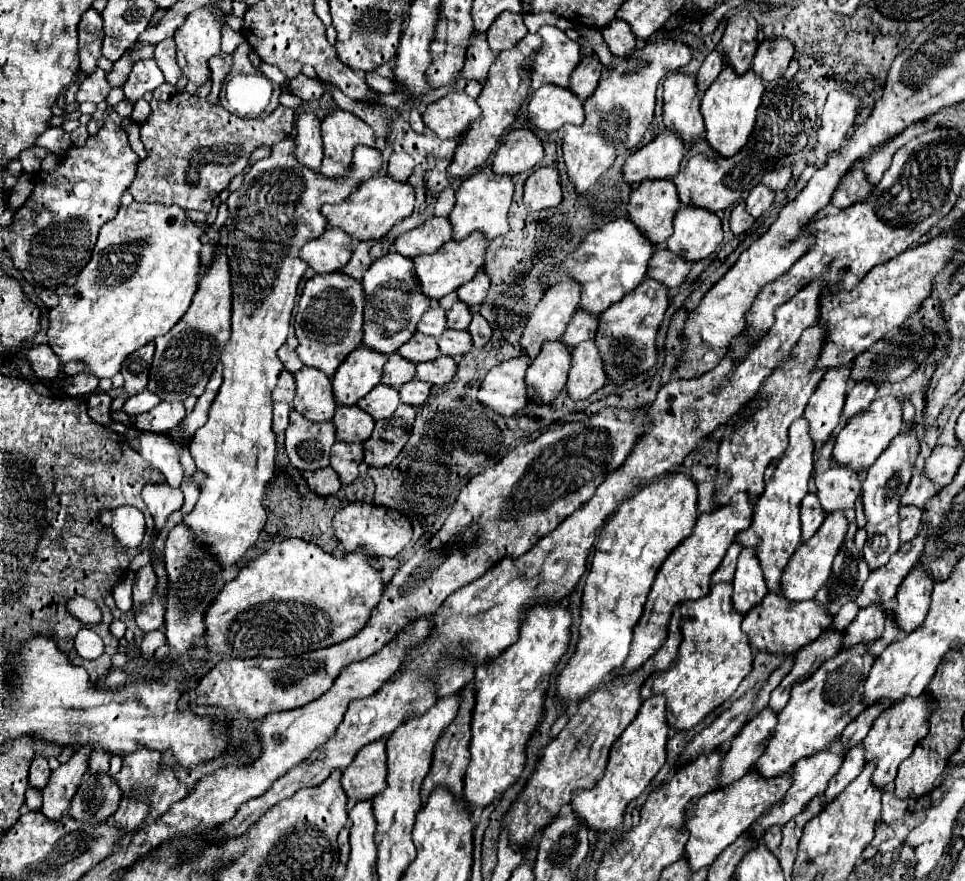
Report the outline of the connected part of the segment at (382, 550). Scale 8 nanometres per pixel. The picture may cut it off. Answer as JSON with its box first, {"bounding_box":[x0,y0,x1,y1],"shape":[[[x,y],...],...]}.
{"bounding_box":[334,502,412,558],"shape":[[[352,502],[344,506],[340,512],[336,512],[334,530],[346,552],[358,552],[360,548],[364,548],[364,554],[372,558],[380,558],[380,556],[394,558],[412,538],[412,524],[408,516],[404,516],[398,510],[390,510],[386,506],[376,506],[366,502]]]}

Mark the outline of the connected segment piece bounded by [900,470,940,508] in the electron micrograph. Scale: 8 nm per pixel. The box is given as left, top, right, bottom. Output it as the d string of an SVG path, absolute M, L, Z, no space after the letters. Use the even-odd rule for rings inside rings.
M914 472L906 492L902 494L902 504L900 506L918 506L924 508L926 502L940 492L940 486L936 486L932 480L928 480L922 472Z

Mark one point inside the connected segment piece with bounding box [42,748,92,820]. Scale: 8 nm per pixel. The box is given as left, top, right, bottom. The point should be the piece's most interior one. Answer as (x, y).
(64, 781)

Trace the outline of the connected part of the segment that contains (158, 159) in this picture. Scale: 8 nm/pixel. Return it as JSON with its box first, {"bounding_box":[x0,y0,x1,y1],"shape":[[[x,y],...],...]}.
{"bounding_box":[130,92,294,212],"shape":[[[176,92],[170,100],[158,102],[152,100],[152,114],[146,122],[140,124],[142,142],[146,146],[148,158],[138,164],[136,178],[130,184],[130,194],[136,202],[158,202],[158,204],[178,204],[184,210],[202,210],[210,212],[212,198],[228,188],[230,180],[244,172],[250,154],[260,146],[274,146],[284,140],[294,128],[294,110],[276,108],[270,116],[264,118],[238,118],[224,110],[220,104],[210,106],[206,98],[188,92]]]}

